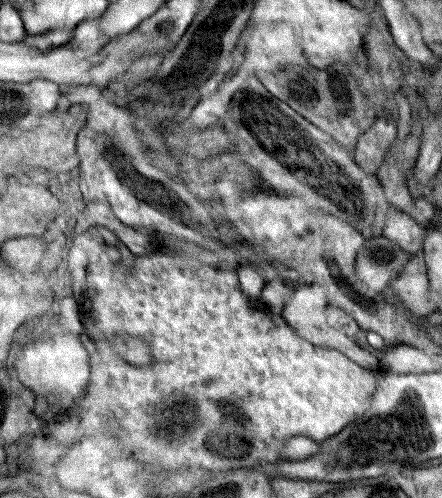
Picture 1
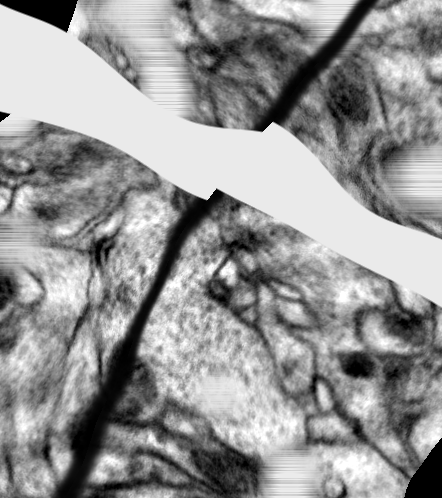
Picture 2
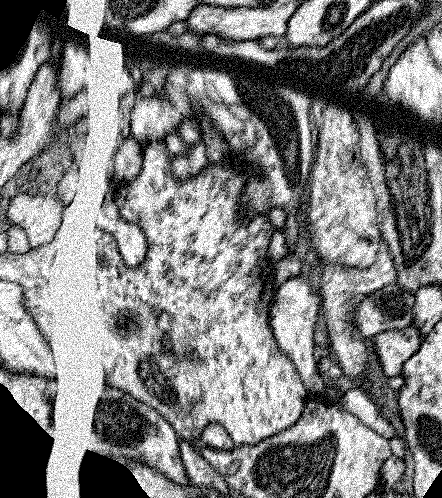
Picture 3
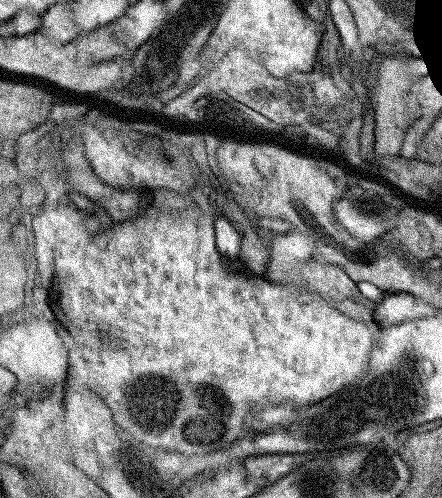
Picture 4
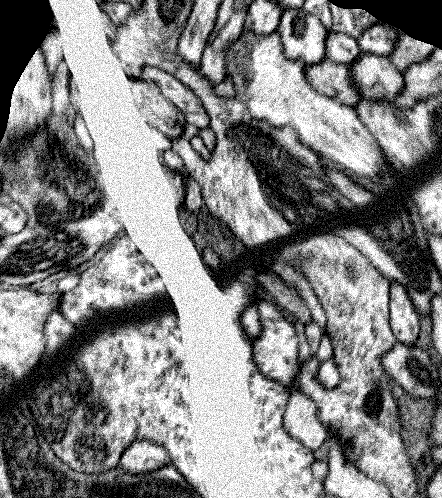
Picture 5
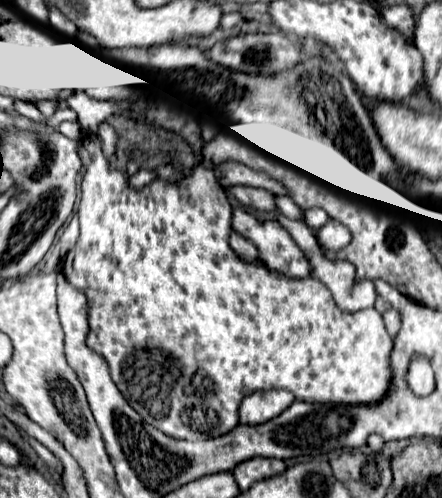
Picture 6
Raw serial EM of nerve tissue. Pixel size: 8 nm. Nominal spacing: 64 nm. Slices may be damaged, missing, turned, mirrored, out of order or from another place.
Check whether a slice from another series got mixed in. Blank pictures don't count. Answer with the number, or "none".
none

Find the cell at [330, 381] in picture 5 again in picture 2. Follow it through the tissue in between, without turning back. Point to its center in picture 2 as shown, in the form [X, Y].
[293, 311]

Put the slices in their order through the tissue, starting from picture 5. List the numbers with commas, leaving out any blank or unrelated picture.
5, 6, 2, 4, 1, 3

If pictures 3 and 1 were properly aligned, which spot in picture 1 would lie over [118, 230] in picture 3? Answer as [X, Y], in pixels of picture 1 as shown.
[111, 345]

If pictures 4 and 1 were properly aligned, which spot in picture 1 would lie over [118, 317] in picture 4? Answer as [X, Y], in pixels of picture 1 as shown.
[146, 332]

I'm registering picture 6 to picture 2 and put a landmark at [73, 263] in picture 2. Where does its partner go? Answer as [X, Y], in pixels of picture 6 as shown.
[36, 296]

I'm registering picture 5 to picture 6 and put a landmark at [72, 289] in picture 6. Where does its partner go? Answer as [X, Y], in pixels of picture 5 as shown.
[64, 321]

